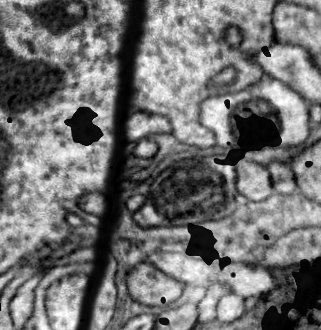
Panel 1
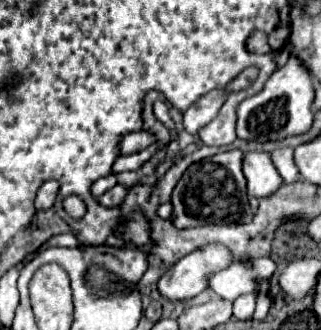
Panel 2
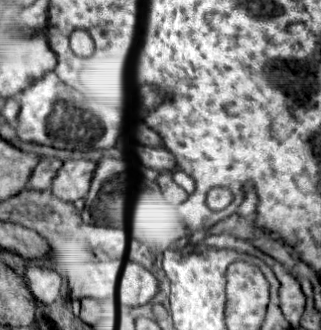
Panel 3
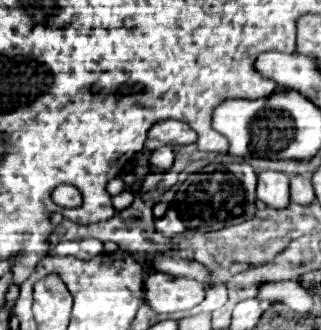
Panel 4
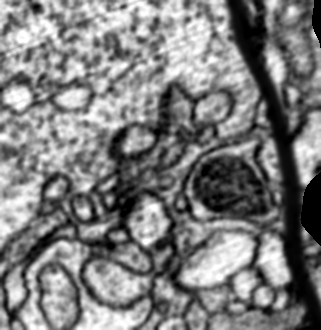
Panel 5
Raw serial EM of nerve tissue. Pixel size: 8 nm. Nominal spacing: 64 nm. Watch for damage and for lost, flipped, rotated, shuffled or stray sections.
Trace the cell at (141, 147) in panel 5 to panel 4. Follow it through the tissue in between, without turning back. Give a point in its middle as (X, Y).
(166, 133)

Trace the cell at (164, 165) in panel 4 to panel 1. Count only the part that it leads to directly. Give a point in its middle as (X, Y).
(146, 149)

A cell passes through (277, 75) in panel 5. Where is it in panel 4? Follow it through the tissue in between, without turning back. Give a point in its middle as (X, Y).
(285, 127)

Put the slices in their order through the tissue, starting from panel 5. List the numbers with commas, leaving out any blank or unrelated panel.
5, 2, 3, 1, 4

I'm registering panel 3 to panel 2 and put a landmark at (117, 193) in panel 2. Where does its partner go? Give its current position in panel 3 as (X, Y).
(173, 190)

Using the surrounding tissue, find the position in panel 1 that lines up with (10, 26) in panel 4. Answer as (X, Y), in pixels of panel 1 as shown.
(33, 32)

